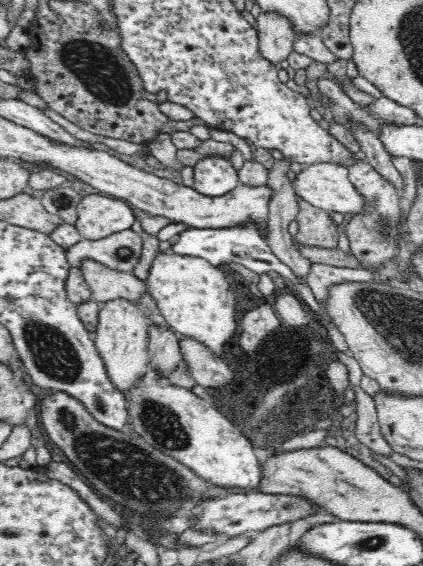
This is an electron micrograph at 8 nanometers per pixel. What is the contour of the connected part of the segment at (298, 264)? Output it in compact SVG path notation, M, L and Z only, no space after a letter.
M282 157L274 160L273 165L269 168L268 182L272 189L272 197L269 201L268 219L266 221L265 240L273 251L273 254L283 263L286 264L296 276L307 278L311 268L311 261L307 260L299 250L292 245L292 235L288 232L288 223L295 219L299 211L298 202L296 202L296 192L292 188L292 182L289 181L287 173L290 171L291 160Z

